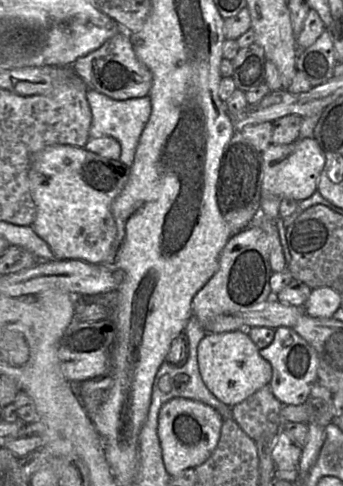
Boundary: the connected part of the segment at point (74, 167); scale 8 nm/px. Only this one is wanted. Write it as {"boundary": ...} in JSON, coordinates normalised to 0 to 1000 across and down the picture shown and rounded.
{"boundary":[[[143,300],[108,315],[85,352],[87,389],[105,422],[96,475],[146,508],[169,535],[222,533],[265,543],[321,537],[341,471],[327,420],[362,389],[376,344],[245,305]]]}

